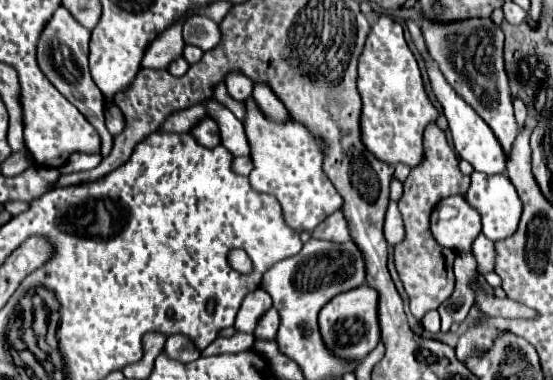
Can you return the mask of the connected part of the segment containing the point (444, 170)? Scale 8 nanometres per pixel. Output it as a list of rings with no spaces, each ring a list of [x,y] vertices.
[[[429,123],[425,127],[425,159],[419,167],[411,169],[411,175],[405,181],[405,193],[399,201],[399,211],[405,221],[407,237],[403,243],[395,247],[395,267],[403,281],[403,287],[409,295],[409,309],[415,319],[423,319],[425,313],[437,309],[451,293],[453,293],[453,253],[445,247],[441,247],[437,241],[433,241],[433,233],[429,231],[429,215],[433,213],[433,207],[449,197],[449,195],[465,195],[469,189],[467,175],[459,169],[459,159],[455,151],[449,147],[445,131],[439,129],[437,123]]]

